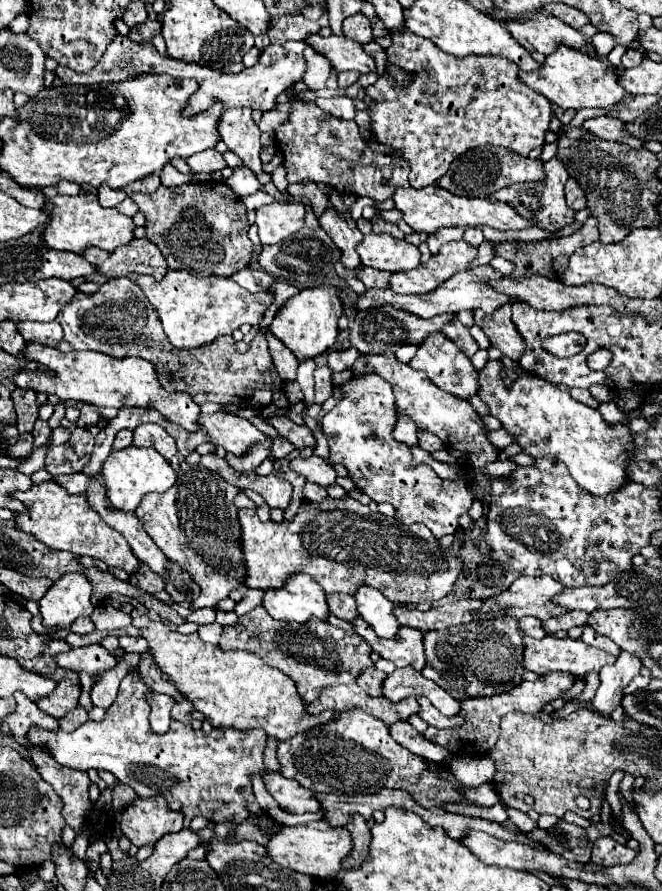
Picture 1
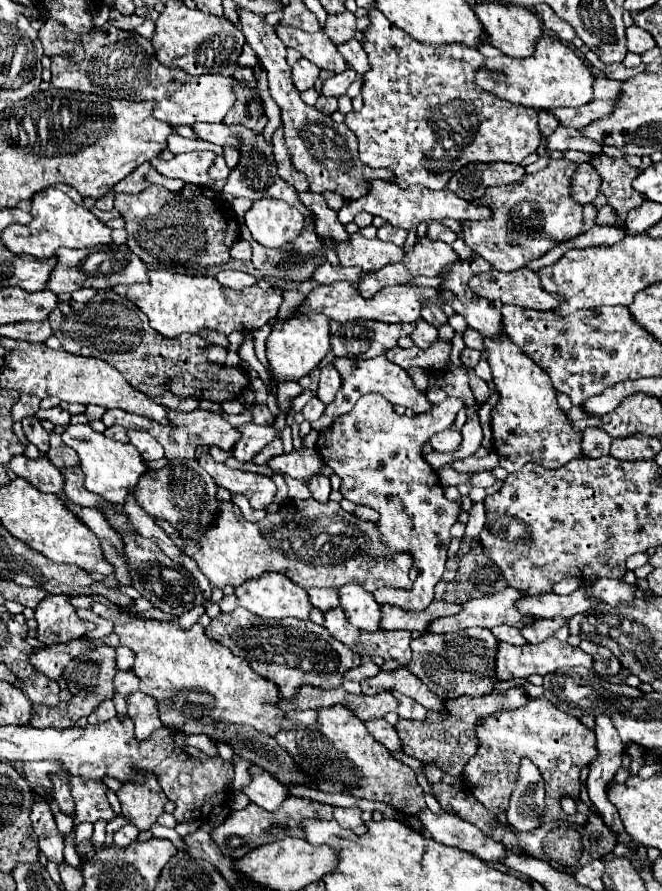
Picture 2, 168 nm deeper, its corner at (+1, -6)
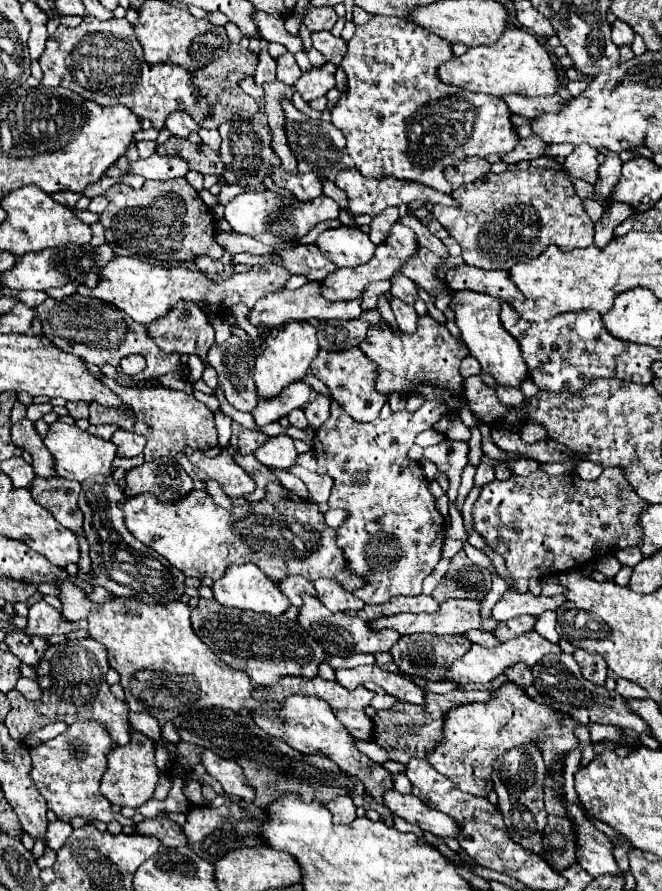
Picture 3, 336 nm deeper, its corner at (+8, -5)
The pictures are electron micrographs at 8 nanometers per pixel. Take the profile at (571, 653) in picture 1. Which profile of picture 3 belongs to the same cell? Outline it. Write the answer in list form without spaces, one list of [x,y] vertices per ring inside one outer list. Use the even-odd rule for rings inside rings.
[[[530,632],[530,634],[522,634],[514,640],[508,640],[508,642],[502,642],[494,648],[486,648],[486,646],[472,646],[468,654],[464,654],[462,660],[456,660],[452,666],[448,666],[448,674],[446,674],[446,680],[454,680],[454,682],[460,682],[460,684],[468,684],[468,682],[476,682],[476,684],[486,684],[490,682],[492,678],[504,674],[504,670],[512,668],[514,664],[518,662],[524,662],[528,668],[536,666],[536,662],[540,662],[542,656],[546,654],[562,654],[560,646],[558,644],[552,644],[548,642],[546,638],[542,638],[538,632]]]

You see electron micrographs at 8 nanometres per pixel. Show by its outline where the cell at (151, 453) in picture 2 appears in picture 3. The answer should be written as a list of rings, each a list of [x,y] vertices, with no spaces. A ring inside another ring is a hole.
[[[118,428],[110,440],[118,446],[118,456],[128,456],[128,458],[142,454],[142,450],[146,446],[144,436],[138,436],[138,434],[122,430],[122,428]]]

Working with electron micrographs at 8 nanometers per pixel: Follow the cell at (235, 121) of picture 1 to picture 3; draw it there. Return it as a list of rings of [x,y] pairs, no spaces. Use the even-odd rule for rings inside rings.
[[[176,112],[176,114],[170,114],[168,116],[168,122],[166,122],[166,128],[178,136],[178,138],[188,138],[190,132],[198,132],[200,126],[196,126],[196,122],[186,114],[186,112]]]

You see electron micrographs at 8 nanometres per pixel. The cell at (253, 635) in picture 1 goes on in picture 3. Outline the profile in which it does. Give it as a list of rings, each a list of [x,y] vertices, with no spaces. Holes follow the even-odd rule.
[[[200,598],[200,604],[192,610],[192,628],[220,660],[224,660],[230,668],[246,672],[258,686],[274,686],[284,676],[314,678],[318,676],[318,666],[328,656],[328,652],[324,652],[324,648],[312,640],[298,622],[288,620],[284,614],[258,614]]]

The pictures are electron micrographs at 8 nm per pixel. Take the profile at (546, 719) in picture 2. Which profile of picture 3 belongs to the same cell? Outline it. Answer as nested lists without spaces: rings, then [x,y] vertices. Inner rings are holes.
[[[504,684],[502,688],[498,688],[492,696],[490,702],[484,704],[464,704],[460,708],[454,708],[446,714],[444,720],[444,738],[442,742],[428,754],[428,762],[446,778],[450,778],[460,790],[472,794],[472,796],[482,796],[488,798],[490,792],[494,792],[492,788],[492,764],[502,758],[508,750],[516,748],[516,746],[526,746],[528,742],[536,742],[536,746],[540,746],[544,764],[546,764],[546,786],[544,786],[544,806],[546,812],[552,816],[566,816],[568,810],[564,810],[564,798],[560,798],[560,794],[556,794],[556,786],[552,786],[552,766],[554,762],[562,764],[566,754],[574,748],[578,748],[580,740],[576,738],[574,730],[576,730],[578,722],[572,722],[570,714],[564,712],[556,712],[544,704],[538,704],[534,700],[528,698],[528,694],[516,686],[516,684]]]

